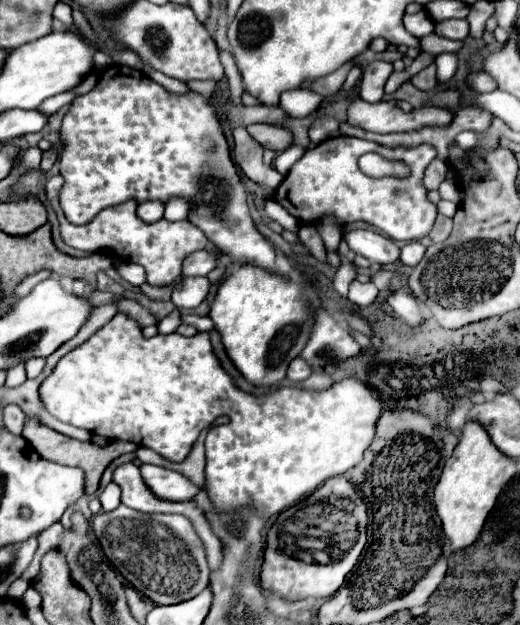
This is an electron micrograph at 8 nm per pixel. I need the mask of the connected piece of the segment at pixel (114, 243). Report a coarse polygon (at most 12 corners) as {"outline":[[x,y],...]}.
{"outline":[[138,202],[104,208],[84,226],[58,208],[64,244],[140,264],[150,286],[178,280],[208,238],[190,220],[144,222]]}

